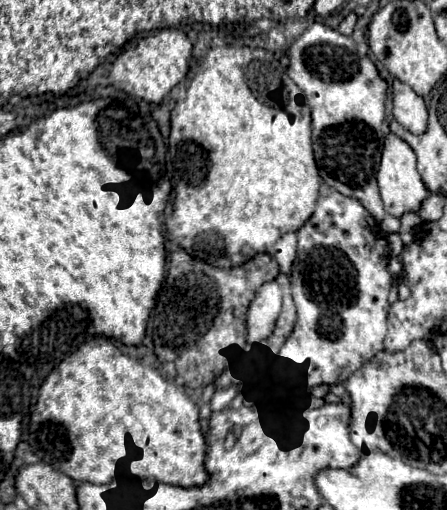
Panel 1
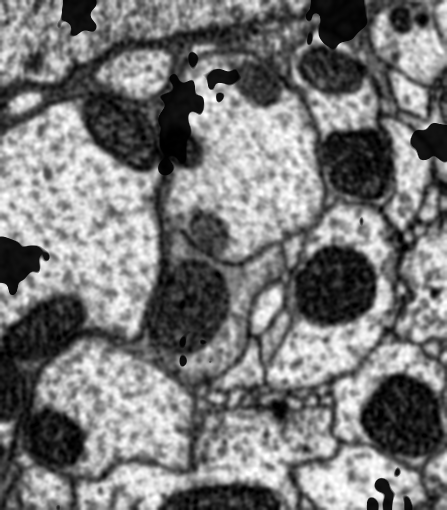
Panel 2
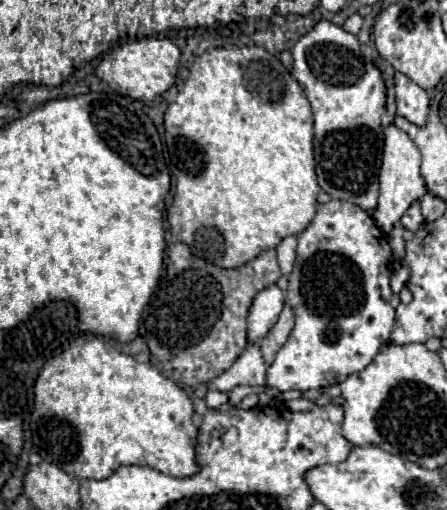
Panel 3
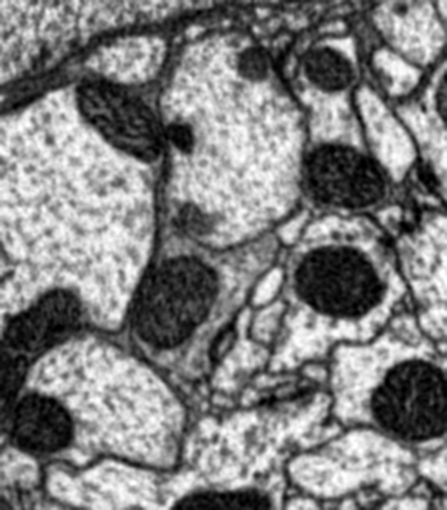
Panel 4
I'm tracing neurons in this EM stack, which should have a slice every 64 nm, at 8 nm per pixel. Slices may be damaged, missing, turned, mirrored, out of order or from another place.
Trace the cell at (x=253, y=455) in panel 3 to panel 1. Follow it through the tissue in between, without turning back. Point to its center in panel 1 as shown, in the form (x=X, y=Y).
(x=261, y=463)

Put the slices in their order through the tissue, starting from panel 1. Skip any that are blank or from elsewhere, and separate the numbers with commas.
1, 3, 2, 4

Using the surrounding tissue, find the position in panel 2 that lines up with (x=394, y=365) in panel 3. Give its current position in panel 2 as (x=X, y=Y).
(x=390, y=365)

